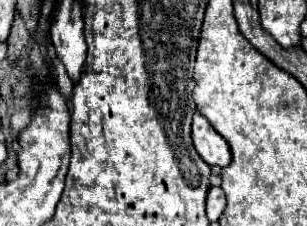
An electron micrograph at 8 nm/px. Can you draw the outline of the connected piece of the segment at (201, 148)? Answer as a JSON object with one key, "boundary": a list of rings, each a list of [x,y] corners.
{"boundary":[[[194,114],[192,122],[192,140],[196,146],[196,152],[208,166],[228,166],[232,160],[228,142],[210,126],[210,122],[202,114]]]}

